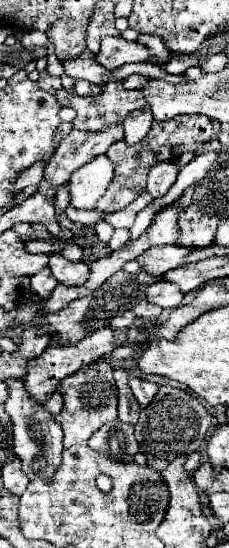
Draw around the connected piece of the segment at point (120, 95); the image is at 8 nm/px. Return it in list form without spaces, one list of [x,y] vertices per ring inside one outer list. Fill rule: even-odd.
[[[121,80],[109,82],[103,94],[95,98],[81,98],[77,94],[67,94],[67,90],[61,90],[57,94],[57,100],[61,106],[69,106],[77,110],[77,118],[73,120],[73,126],[85,132],[107,130],[109,126],[117,126],[125,120],[129,112],[145,106],[141,92],[125,90],[121,86]]]

